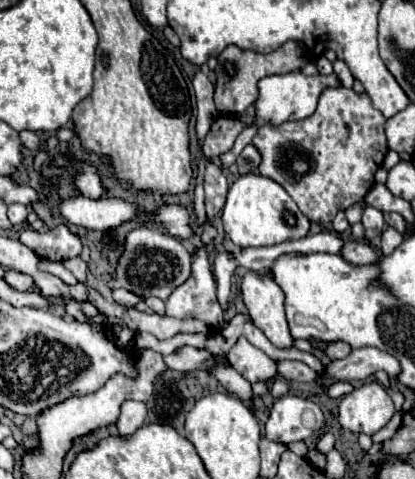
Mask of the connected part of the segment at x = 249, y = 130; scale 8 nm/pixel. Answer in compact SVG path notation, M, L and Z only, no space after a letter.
M292 71L292 73L284 73L284 75L270 75L270 77L264 77L258 81L258 99L254 103L256 107L256 113L254 113L254 121L252 125L246 125L242 129L242 133L238 135L234 147L228 151L228 153L222 153L220 155L220 163L222 163L222 169L228 169L236 157L240 155L240 151L252 141L252 137L256 135L256 131L266 125L266 123L272 123L272 125L282 125L286 121L298 121L298 119L306 119L314 113L316 109L316 103L318 103L318 97L320 93L326 89L326 87L336 87L340 85L338 77L332 73L332 75L304 75L300 71Z

